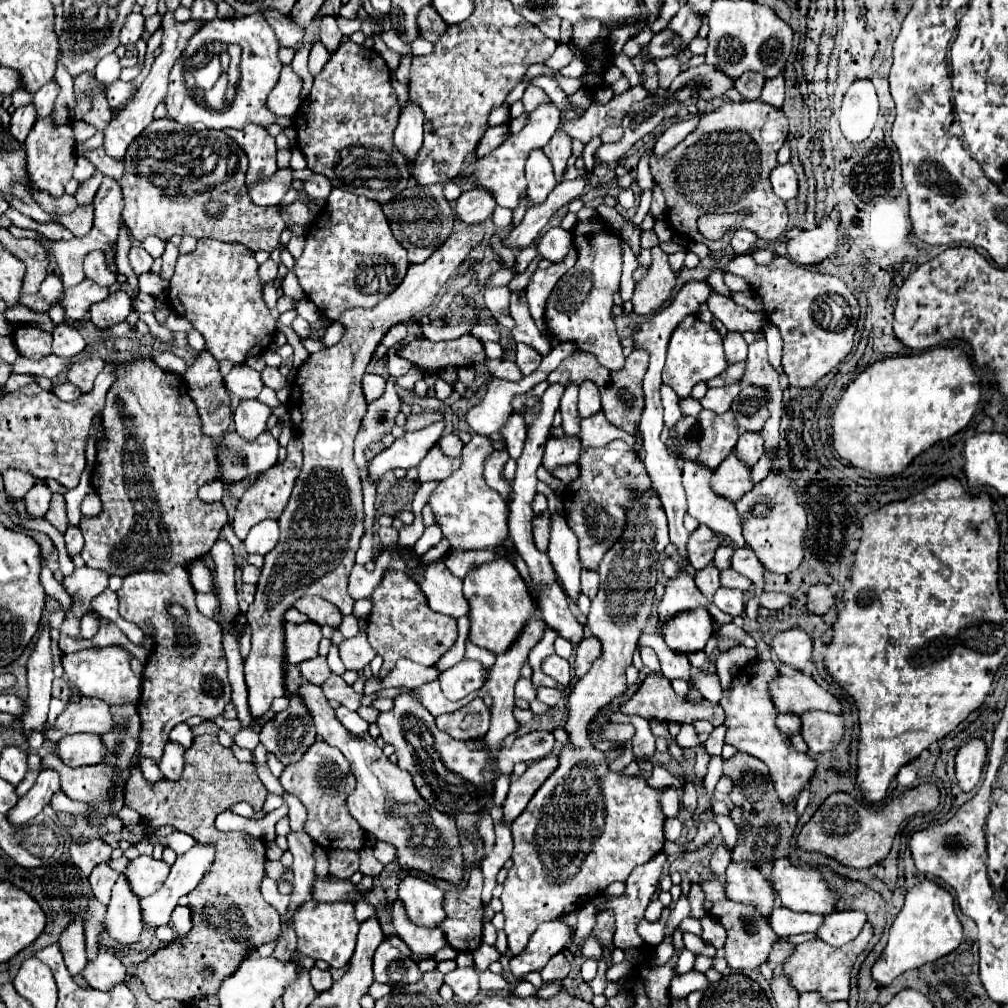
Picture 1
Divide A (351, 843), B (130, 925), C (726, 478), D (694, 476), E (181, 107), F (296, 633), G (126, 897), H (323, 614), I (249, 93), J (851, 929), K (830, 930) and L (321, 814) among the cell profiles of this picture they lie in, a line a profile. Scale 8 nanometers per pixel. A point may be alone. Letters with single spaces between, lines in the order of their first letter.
A L
B G
C
D
E I
F
H
J K

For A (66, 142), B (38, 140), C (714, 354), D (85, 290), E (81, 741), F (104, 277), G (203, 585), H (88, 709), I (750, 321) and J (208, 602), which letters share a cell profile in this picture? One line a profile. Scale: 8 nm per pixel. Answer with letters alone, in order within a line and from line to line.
A B
C
D
E
F
G
H
I
J

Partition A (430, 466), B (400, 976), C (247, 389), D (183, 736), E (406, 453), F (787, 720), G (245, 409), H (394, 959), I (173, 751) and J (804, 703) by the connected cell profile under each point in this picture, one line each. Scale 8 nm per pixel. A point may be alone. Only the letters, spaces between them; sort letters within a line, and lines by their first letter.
A
B H
C
D
E
F
G
I
J

